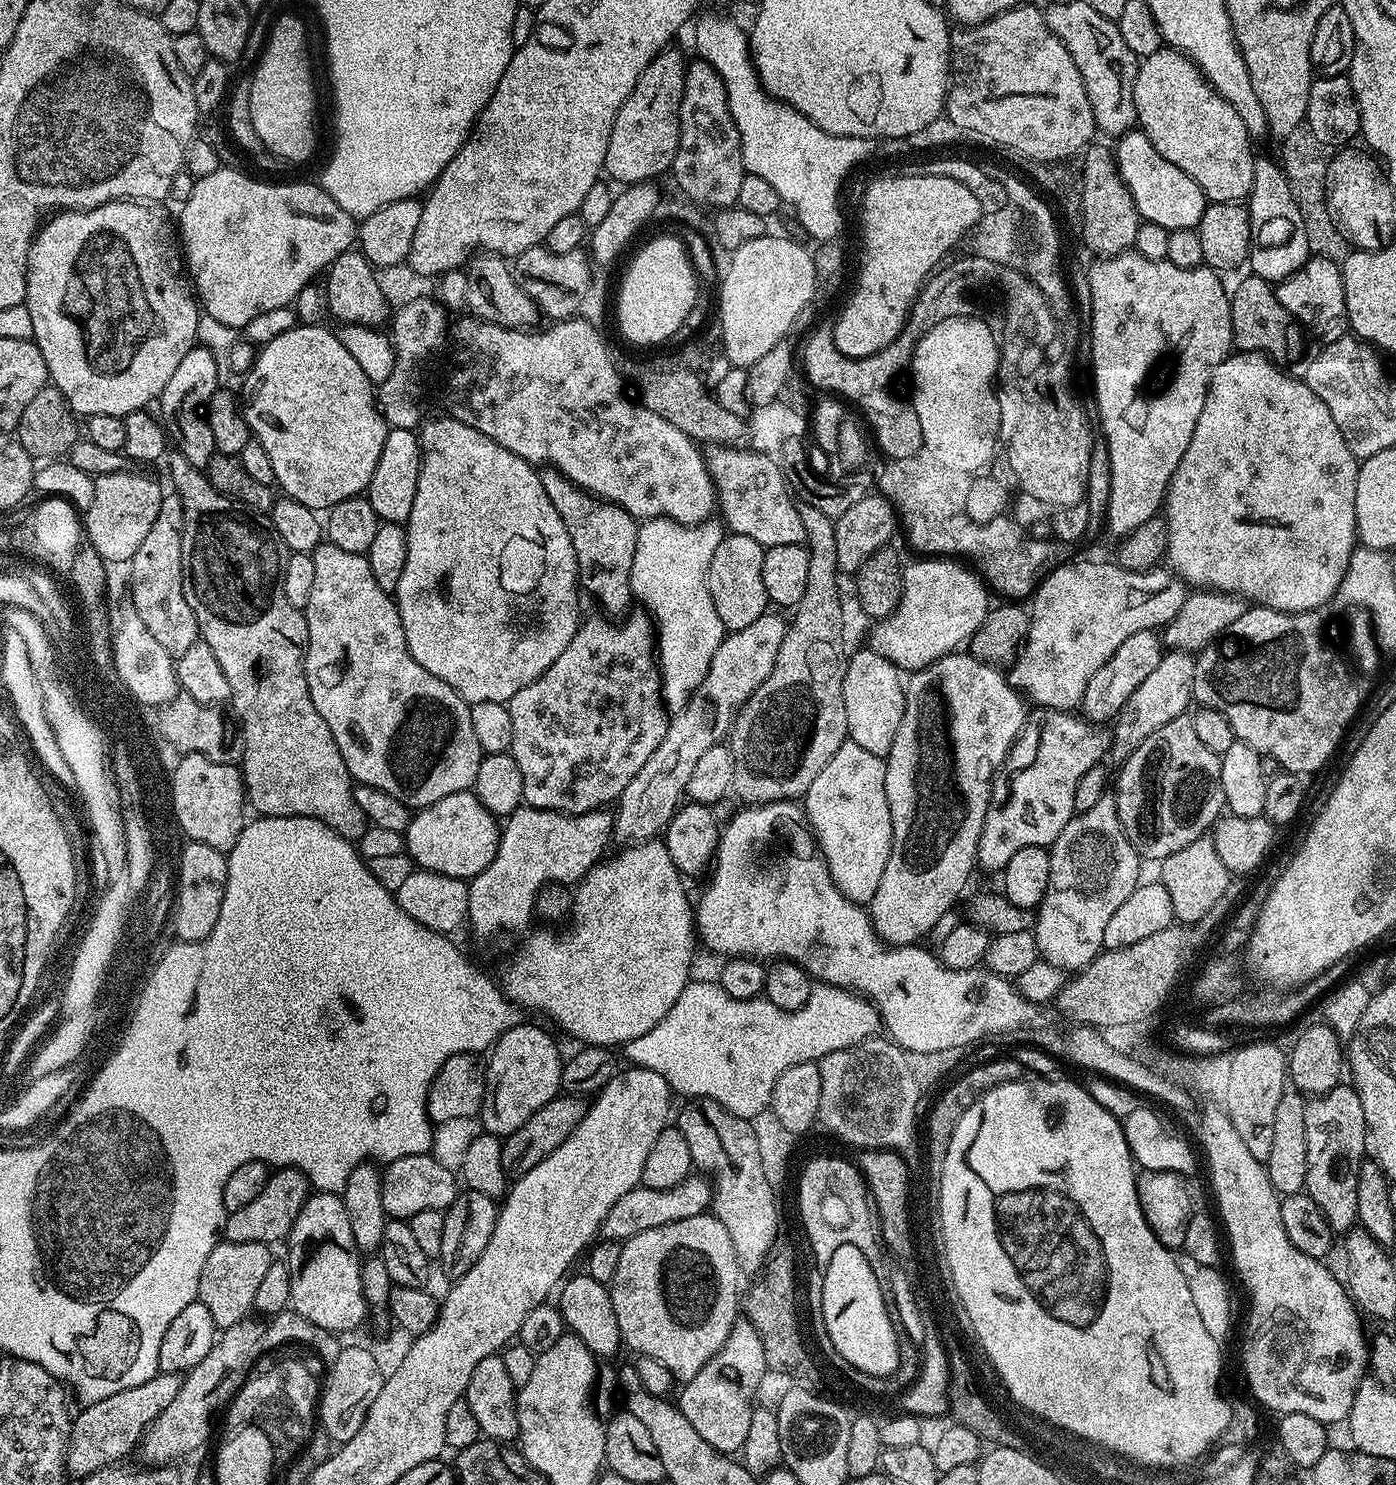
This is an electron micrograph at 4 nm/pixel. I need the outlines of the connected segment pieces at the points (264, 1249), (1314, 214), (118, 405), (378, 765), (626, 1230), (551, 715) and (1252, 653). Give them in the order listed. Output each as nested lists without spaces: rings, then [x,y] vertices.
[[[224,1240],[214,1250],[210,1250],[210,1258],[206,1258],[206,1266],[202,1266],[202,1278],[198,1282],[198,1300],[206,1306],[206,1310],[210,1310],[210,1318],[214,1318],[217,1329],[234,1326],[253,1311],[258,1286],[266,1270],[270,1270],[274,1263],[272,1251],[267,1244],[229,1240]]]
[[[1301,130],[1287,136],[1279,147],[1279,163],[1290,182],[1294,202],[1298,202],[1298,210],[1302,210],[1302,222],[1306,226],[1309,253],[1343,262],[1348,257],[1350,245],[1347,238],[1338,230],[1338,226],[1334,226],[1326,202],[1326,166],[1330,156],[1325,145],[1319,144],[1311,132]]]
[[[115,200],[87,210],[60,210],[37,231],[36,239],[32,241],[26,270],[26,298],[23,302],[23,307],[28,308],[28,324],[32,327],[30,336],[36,341],[38,350],[42,350],[42,358],[46,358],[49,381],[68,399],[73,412],[81,417],[87,418],[94,414],[126,417],[132,412],[147,409],[151,400],[153,403],[160,397],[166,382],[170,382],[182,358],[186,358],[188,351],[197,343],[196,331],[202,309],[194,295],[193,285],[186,275],[186,264],[182,259],[177,229],[160,208],[163,207],[153,206],[148,202]]]
[[[327,542],[320,543],[310,555],[314,562],[314,586],[310,602],[302,610],[308,627],[304,677],[316,712],[330,726],[330,734],[334,734],[353,781],[398,798],[410,810],[430,806],[449,794],[469,791],[486,754],[478,746],[474,725],[470,723],[468,701],[446,686],[442,678],[434,678],[430,670],[418,666],[408,649],[395,599],[374,582],[367,555],[350,554]]]
[[[689,1174],[684,1183],[666,1190],[638,1186],[622,1194],[622,1198],[618,1198],[614,1206],[610,1206],[610,1214],[606,1214],[599,1235],[605,1240],[623,1242],[634,1234],[642,1234],[642,1230],[650,1230],[654,1226],[666,1226],[670,1222],[682,1222],[682,1218],[705,1215],[712,1203],[712,1185],[703,1175],[696,1175],[700,1174]]]
[[[643,610],[629,611],[623,622],[613,622],[603,615],[600,616],[592,616],[589,620],[587,617],[574,634],[574,638],[570,638],[570,646],[566,646],[566,650],[562,650],[562,654],[558,654],[558,658],[554,658],[551,666],[537,680],[530,682],[530,686],[522,686],[522,690],[518,690],[518,694],[514,694],[514,698],[506,701],[510,710],[510,723],[514,726],[510,755],[514,758],[514,762],[518,762],[518,770],[522,770],[524,804],[529,808],[564,812],[568,816],[607,809],[613,802],[619,801],[622,790],[626,790],[626,786],[630,786],[630,778],[634,778],[634,774],[638,774],[638,770],[642,770],[642,766],[646,766],[646,758],[650,758],[650,754],[654,754],[654,750],[658,750],[658,742],[662,742],[662,738],[666,738],[670,716],[665,709],[664,698],[660,690],[660,669],[654,655],[656,629],[651,616]]]
[[[1263,606],[1249,607],[1243,614],[1242,618],[1238,618],[1238,622],[1234,622],[1228,631],[1218,640],[1212,641],[1204,648],[1201,648],[1196,656],[1196,669],[1194,670],[1194,682],[1192,683],[1192,699],[1199,707],[1213,708],[1218,710],[1226,718],[1226,722],[1230,722],[1230,726],[1234,730],[1236,738],[1244,744],[1249,744],[1254,750],[1260,752],[1261,757],[1267,758],[1269,761],[1277,760],[1279,767],[1285,772],[1294,772],[1297,774],[1316,774],[1325,767],[1324,763],[1335,754],[1336,748],[1341,747],[1344,733],[1353,727],[1354,721],[1357,719],[1358,713],[1362,708],[1362,699],[1360,700],[1360,692],[1356,689],[1356,684],[1352,681],[1352,676],[1348,673],[1346,665],[1340,661],[1340,656],[1327,644],[1326,641],[1320,640],[1320,631],[1323,630],[1324,624],[1320,621],[1321,613],[1315,612],[1279,612],[1273,608]]]

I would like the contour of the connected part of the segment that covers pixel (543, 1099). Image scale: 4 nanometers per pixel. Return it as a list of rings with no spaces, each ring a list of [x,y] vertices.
[[[527,1022],[508,1028],[496,1039],[486,1060],[488,1090],[478,1113],[478,1120],[484,1123],[483,1131],[503,1138],[518,1130],[530,1114],[542,1110],[561,1091],[561,1067],[560,1048],[546,1029]]]

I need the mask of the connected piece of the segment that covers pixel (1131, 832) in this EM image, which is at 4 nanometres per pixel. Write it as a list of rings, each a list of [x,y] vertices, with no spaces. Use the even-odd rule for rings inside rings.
[[[1191,715],[1174,718],[1162,730],[1154,730],[1119,768],[1120,773],[1114,776],[1116,813],[1126,838],[1145,861],[1159,862],[1174,854],[1174,850],[1190,846],[1225,811],[1220,758],[1198,739]]]

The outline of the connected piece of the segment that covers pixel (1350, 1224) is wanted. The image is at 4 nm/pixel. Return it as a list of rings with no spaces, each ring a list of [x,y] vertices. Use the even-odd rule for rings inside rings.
[[[1341,1082],[1334,1090],[1308,1100],[1306,1106],[1306,1182],[1307,1194],[1318,1202],[1322,1214],[1326,1214],[1326,1222],[1333,1233],[1347,1234],[1357,1227],[1358,1219],[1358,1170],[1366,1159],[1366,1149],[1370,1144],[1368,1123],[1362,1110],[1360,1095],[1355,1087]]]

